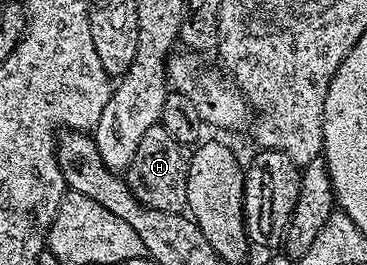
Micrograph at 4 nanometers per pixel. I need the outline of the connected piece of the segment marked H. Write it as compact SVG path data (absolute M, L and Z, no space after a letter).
M155 125L147 128L143 140L139 140L139 149L135 151L133 165L127 171L129 189L133 195L149 210L185 214L187 200L187 172L193 155L190 147L184 146L167 128Z

